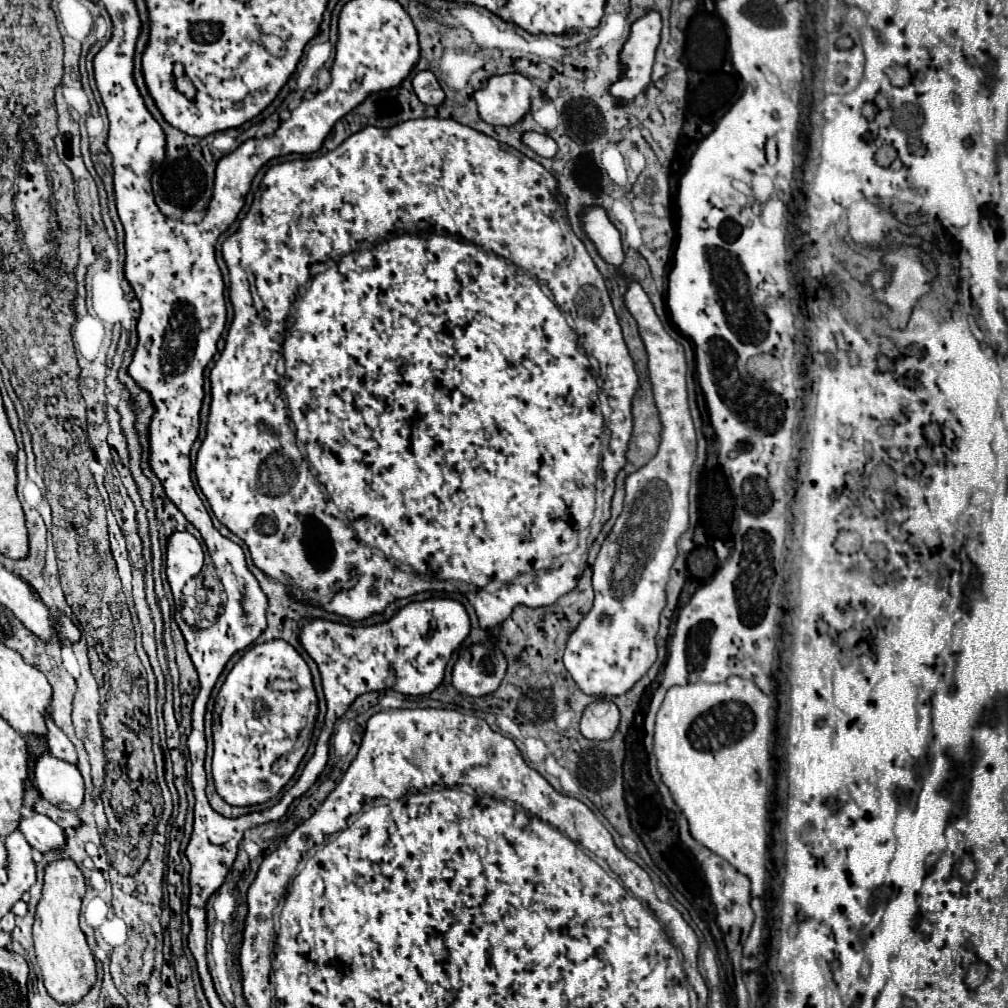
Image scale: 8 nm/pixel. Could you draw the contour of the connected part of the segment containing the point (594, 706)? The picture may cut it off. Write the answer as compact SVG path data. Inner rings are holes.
M597 699L583 709L581 733L587 739L609 739L617 731L619 709L609 699Z

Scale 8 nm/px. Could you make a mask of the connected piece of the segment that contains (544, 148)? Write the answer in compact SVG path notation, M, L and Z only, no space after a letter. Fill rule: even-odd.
M527 131L522 136L522 141L541 157L555 157L557 153L557 143L547 134Z

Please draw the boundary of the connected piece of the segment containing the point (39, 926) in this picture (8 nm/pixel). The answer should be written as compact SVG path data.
M59 859L47 865L43 897L37 905L33 939L35 955L47 993L63 1005L75 1005L95 985L95 959L79 927L79 907L85 895L85 879L71 859Z

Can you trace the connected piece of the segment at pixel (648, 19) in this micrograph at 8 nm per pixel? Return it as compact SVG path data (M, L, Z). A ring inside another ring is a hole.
M649 11L645 17L633 23L631 37L621 51L621 63L625 65L623 77L609 89L619 101L635 99L647 89L651 81L655 49L659 45L659 33L661 17L657 11Z

